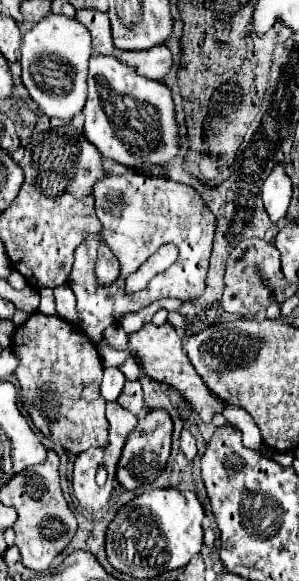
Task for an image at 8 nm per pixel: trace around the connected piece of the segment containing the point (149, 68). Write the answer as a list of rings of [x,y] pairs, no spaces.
[[[166,45],[152,47],[148,51],[124,51],[118,53],[118,59],[124,59],[124,63],[136,67],[138,75],[158,81],[164,79],[172,69],[172,51]]]

